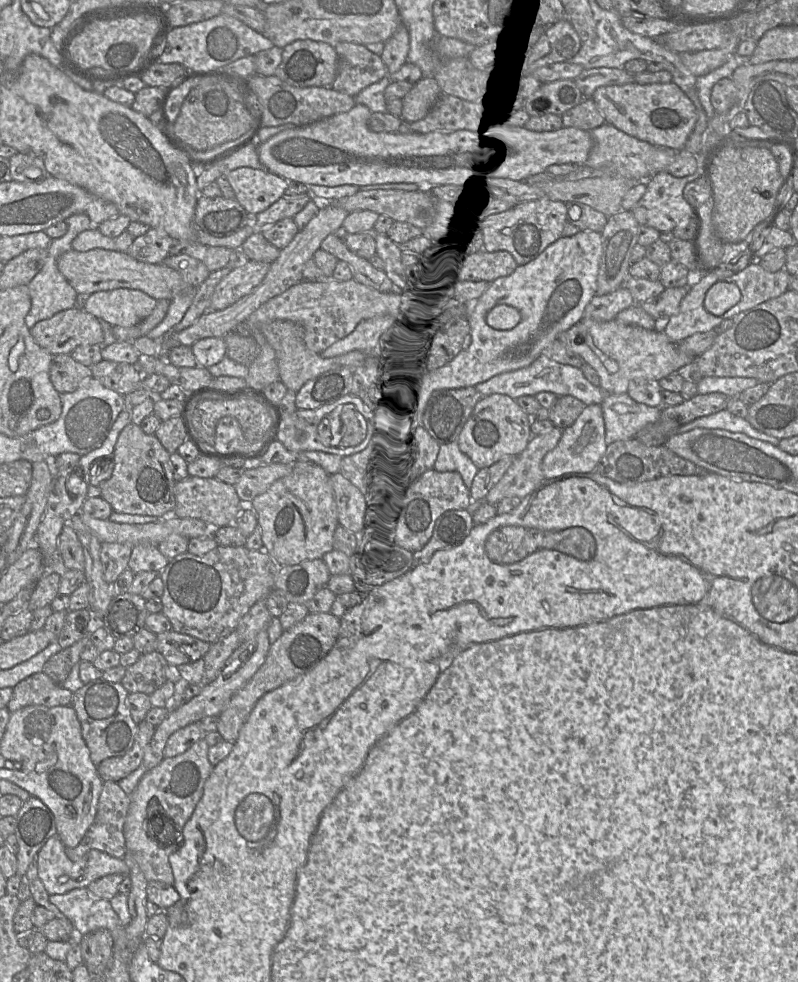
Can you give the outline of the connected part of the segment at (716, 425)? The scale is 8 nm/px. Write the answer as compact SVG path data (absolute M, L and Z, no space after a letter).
M727 409L697 418L683 425L678 430L678 433L687 432L695 428L723 429L734 433L744 433L751 438L768 442L774 446L779 445L779 439L755 429L746 418L735 416Z

